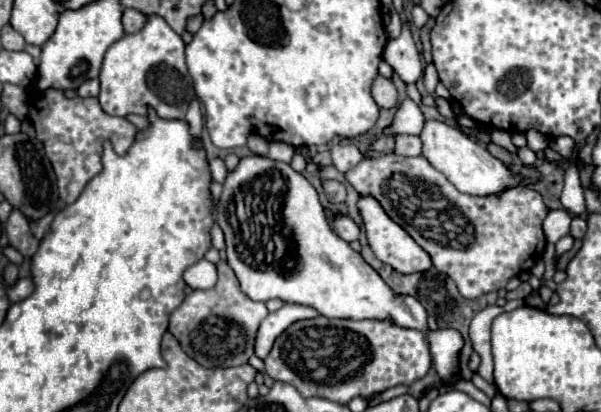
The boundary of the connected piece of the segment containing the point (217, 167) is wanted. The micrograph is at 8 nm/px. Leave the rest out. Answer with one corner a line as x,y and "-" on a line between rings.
214,157
214,159
208,161
208,167
210,167
210,173
212,173
212,179
218,181
218,183
222,183
224,177
226,177
226,173
228,173
228,169
226,169
226,165
224,165
224,159

